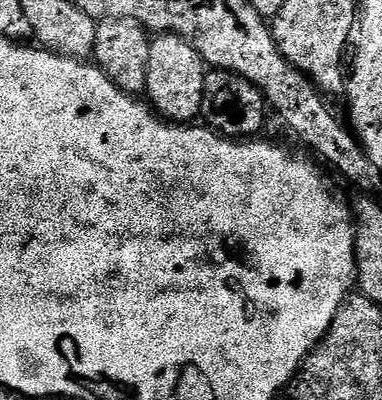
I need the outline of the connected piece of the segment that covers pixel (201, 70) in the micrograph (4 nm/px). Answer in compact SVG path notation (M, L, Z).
M158 33L148 49L148 81L145 98L161 118L183 125L197 120L204 101L204 77L208 64L202 60L194 44L173 33Z

